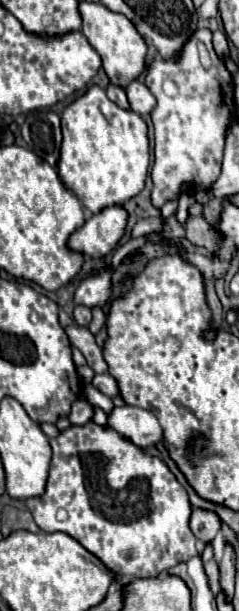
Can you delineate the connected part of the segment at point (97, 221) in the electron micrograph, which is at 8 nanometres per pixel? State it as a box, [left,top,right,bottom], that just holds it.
[68,207,126,259]

